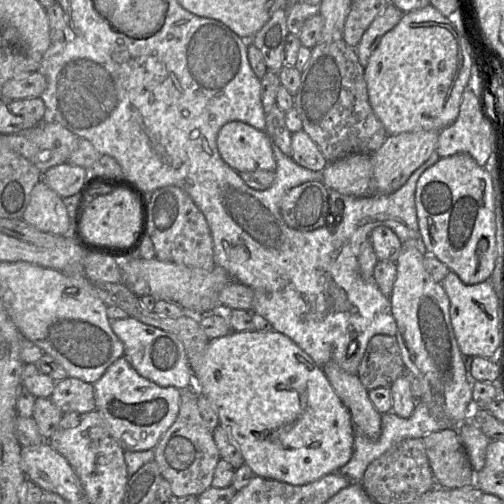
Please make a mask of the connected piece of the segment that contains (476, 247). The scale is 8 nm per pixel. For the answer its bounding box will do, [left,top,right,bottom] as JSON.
[415,153,497,285]

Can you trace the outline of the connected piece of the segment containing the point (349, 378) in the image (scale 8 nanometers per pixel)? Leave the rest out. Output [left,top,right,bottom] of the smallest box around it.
[321,361,381,440]

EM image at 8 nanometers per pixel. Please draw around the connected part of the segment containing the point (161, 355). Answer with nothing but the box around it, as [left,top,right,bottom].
[111,317,193,388]

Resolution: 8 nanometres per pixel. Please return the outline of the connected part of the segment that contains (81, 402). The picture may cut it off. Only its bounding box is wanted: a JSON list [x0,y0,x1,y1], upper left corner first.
[49,377,96,413]

